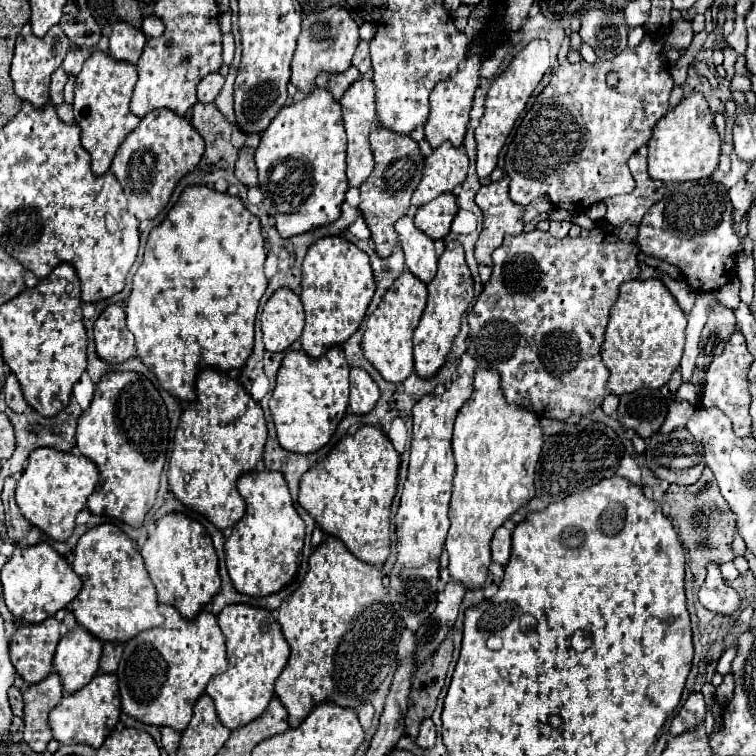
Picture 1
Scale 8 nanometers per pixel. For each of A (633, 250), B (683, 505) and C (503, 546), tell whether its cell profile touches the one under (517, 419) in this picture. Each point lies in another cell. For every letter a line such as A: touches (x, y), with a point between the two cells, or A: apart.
A: touches (504, 394)
B: apart
C: touches (490, 542)

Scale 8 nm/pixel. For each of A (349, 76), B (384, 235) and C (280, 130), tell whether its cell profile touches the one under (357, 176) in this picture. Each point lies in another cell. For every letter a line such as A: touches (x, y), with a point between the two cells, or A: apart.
A: touches (348, 88)
B: touches (372, 156)
C: touches (346, 143)

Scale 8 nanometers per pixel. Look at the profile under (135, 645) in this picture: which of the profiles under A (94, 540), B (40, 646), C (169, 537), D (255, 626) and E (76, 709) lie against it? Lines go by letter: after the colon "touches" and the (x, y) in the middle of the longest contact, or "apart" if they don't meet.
A: touches (150, 628)
B: apart
C: touches (180, 612)
D: touches (226, 653)
E: touches (118, 692)

